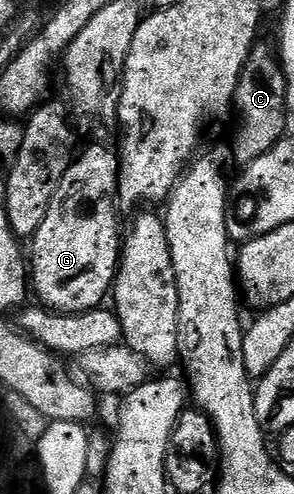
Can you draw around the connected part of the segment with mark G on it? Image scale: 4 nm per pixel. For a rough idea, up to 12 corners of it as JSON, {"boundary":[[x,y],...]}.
{"boundary":[[118,153],[73,157],[32,237],[51,312],[113,311],[125,347],[178,360],[176,270],[157,211],[118,264]]}

